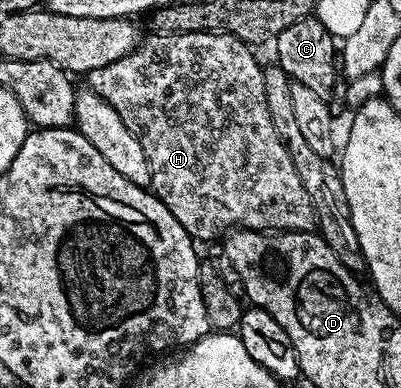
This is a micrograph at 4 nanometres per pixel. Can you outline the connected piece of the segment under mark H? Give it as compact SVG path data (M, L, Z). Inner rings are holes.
M162 33L152 35L149 41L148 38L141 40L130 55L114 59L114 63L106 63L106 67L98 67L86 77L87 88L92 89L102 99L106 99L106 103L110 103L114 111L118 111L118 119L122 119L122 123L126 123L128 130L142 143L142 151L146 151L146 159L152 172L151 192L156 194L157 199L168 208L170 215L174 215L174 219L178 219L178 223L182 223L182 227L197 242L208 241L216 236L219 238L225 231L237 227L261 231L311 233L318 225L312 196L306 191L278 131L274 131L270 107L266 107L266 87L261 62L256 62L255 55L248 49L251 48L231 33Z

